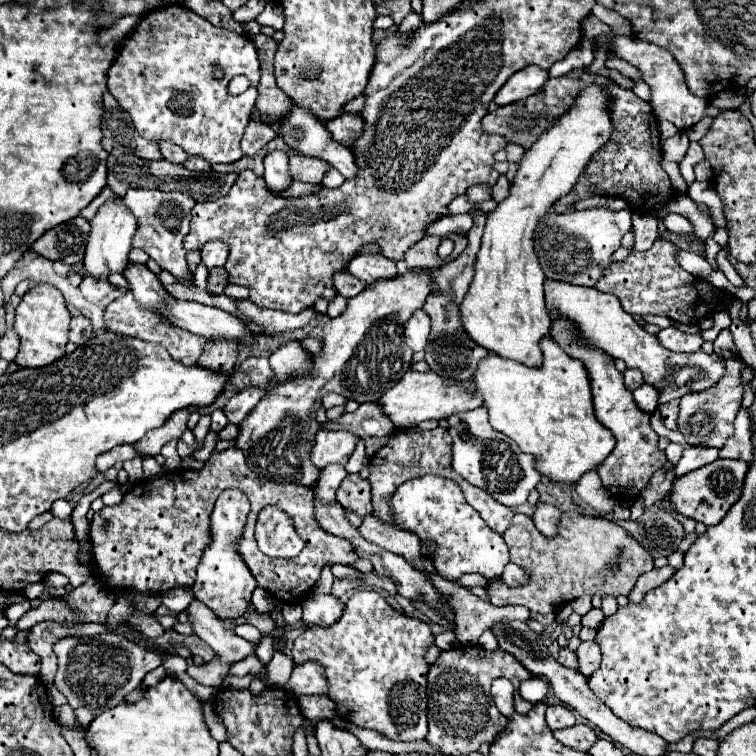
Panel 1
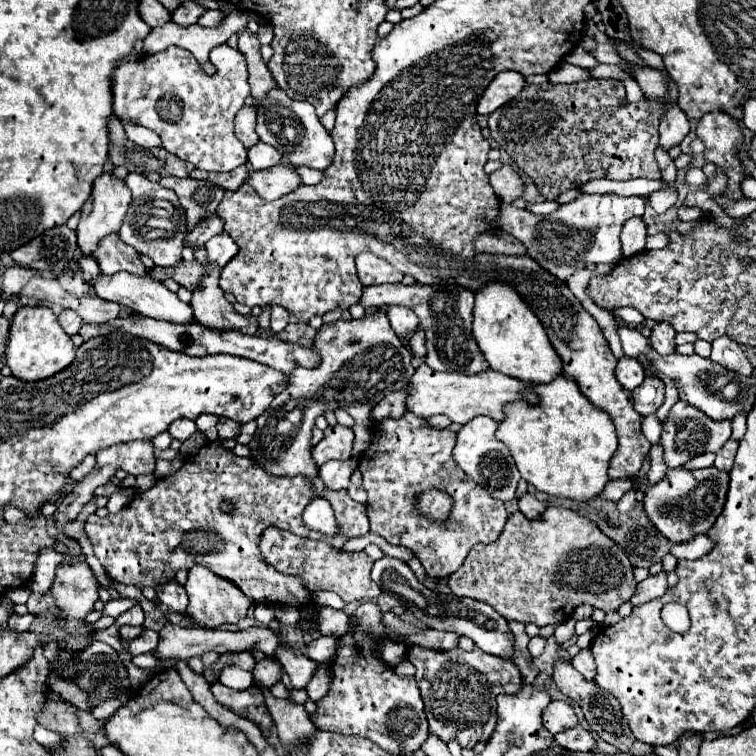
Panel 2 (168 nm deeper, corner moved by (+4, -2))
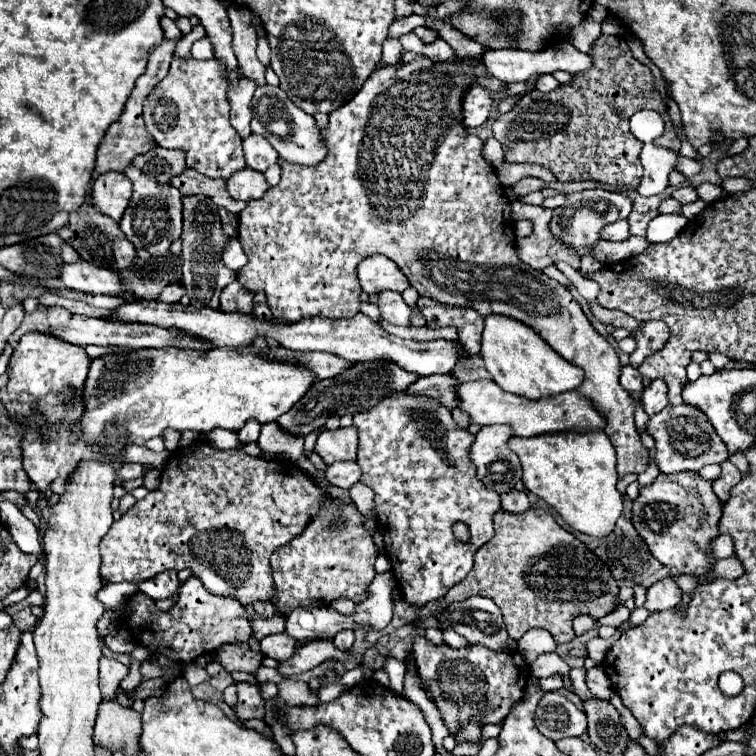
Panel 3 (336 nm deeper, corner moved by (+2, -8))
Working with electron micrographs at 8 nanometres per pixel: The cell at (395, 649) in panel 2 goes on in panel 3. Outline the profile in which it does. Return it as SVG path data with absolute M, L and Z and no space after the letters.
M388 655L382 670L393 679L393 686L389 686L389 688L395 690L395 694L403 694L403 674L405 674L405 664L403 664L401 660L397 660L397 658L392 658Z

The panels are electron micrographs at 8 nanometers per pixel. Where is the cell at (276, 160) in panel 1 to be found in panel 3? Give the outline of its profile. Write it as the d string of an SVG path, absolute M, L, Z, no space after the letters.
M251 134L249 138L245 138L243 140L243 152L245 152L247 166L251 170L257 170L257 172L265 172L269 166L279 162L279 154L263 136Z

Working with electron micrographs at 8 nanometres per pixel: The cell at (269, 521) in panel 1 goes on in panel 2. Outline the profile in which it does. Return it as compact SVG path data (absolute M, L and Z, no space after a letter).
M267 528L261 536L259 548L271 566L275 566L281 574L301 578L311 592L331 590L339 594L345 602L375 600L381 594L381 588L371 580L373 560L365 552L341 552L323 540L301 538L279 528Z

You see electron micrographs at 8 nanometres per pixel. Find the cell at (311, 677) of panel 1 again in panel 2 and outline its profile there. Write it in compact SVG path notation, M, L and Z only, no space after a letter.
M279 646L273 656L283 664L285 672L289 674L291 678L291 684L293 688L305 688L307 682L311 680L313 672L317 670L317 662L313 660L307 660L307 656L303 656L301 652L293 650L293 648L287 648L287 646Z

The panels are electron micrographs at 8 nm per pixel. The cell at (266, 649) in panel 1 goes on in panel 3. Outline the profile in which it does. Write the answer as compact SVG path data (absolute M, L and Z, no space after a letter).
M223 644L219 650L215 650L213 660L219 662L225 670L233 672L233 670L243 670L243 672L255 672L255 668L261 664L263 652L261 650L253 650L247 644Z

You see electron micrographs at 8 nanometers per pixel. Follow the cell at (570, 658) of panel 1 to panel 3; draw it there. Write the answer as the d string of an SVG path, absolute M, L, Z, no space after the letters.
M583 700L583 710L589 720L587 734L591 742L611 754L623 754L629 744L629 734L621 724L621 714L609 700Z

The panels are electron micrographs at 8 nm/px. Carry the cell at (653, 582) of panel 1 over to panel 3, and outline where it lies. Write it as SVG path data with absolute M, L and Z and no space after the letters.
M665 578L665 580L657 580L653 586L647 588L647 600L643 606L649 612L655 612L655 610L675 608L679 602L681 602L679 586L673 582L673 578Z

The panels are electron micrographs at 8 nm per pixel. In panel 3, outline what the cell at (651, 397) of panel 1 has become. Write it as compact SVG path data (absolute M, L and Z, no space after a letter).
M653 380L643 392L641 392L641 404L647 416L653 416L661 412L669 402L667 402L667 384L663 380Z

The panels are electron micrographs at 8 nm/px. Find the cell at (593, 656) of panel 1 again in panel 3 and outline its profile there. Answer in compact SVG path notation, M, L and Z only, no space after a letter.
M593 666L591 670L587 670L587 686L589 690L597 696L597 698L605 698L609 700L613 694L613 688L607 680L607 674L603 672L601 666Z

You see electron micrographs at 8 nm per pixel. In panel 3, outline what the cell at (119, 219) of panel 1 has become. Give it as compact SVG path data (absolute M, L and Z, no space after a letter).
M107 172L95 178L93 182L93 208L115 222L123 218L127 204L131 200L131 180L121 172Z

